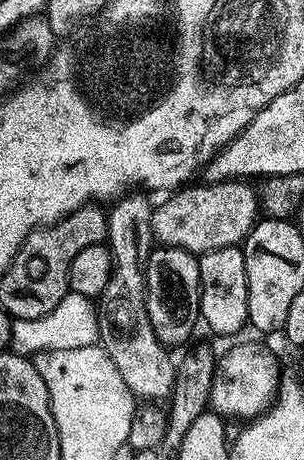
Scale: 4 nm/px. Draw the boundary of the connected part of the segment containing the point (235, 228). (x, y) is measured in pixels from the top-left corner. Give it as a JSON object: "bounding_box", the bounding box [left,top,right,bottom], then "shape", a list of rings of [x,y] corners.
{"bounding_box":[149,178,259,254],"shape":[[[237,178],[201,182],[198,188],[185,186],[166,195],[169,197],[154,207],[149,219],[152,239],[166,248],[182,248],[194,254],[240,245],[259,219],[256,193],[245,184]]]}

